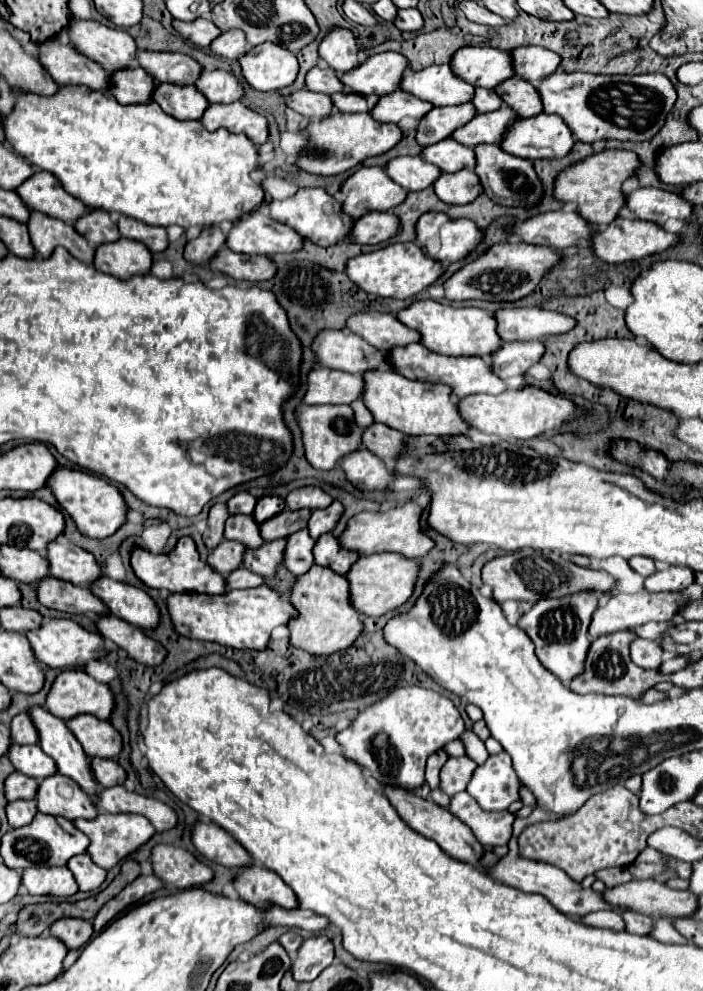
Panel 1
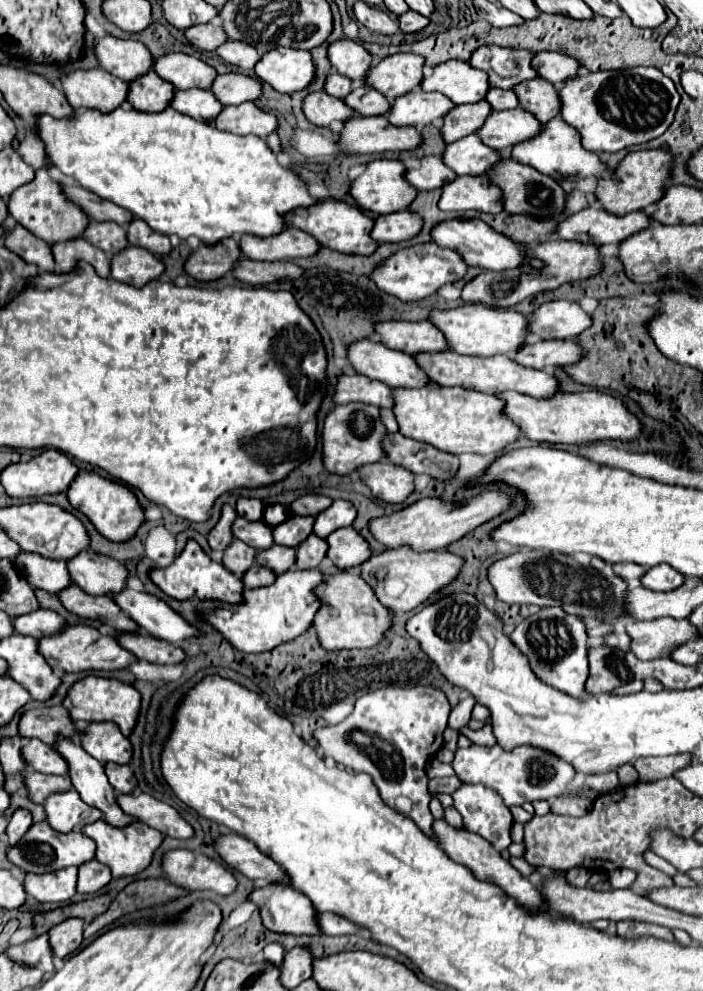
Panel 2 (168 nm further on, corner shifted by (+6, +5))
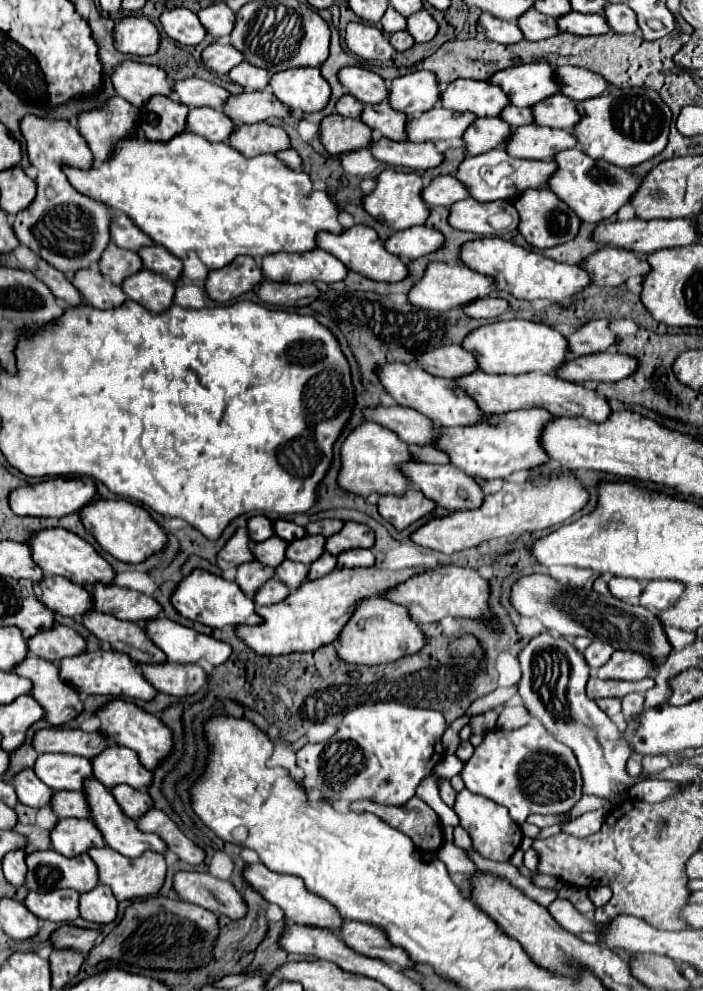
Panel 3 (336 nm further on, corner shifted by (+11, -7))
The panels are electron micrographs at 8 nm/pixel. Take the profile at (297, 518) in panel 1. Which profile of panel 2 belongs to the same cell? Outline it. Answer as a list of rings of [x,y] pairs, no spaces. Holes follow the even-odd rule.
[[[293,515],[287,521],[273,527],[273,541],[279,545],[297,547],[311,531],[313,531],[313,517],[309,515]]]

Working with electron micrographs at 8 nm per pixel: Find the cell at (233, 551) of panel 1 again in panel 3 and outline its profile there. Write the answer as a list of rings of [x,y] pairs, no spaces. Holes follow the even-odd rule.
[[[250,561],[238,567],[238,575],[236,575],[236,583],[240,585],[240,589],[248,595],[254,597],[256,591],[260,589],[260,585],[264,585],[266,581],[270,581],[276,575],[276,571],[268,565],[262,565],[260,561]]]

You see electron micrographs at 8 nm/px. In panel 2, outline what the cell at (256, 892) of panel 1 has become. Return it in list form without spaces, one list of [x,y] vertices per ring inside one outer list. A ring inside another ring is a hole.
[[[269,883],[249,893],[249,899],[259,907],[263,925],[279,933],[319,933],[317,911],[311,901],[283,883]]]

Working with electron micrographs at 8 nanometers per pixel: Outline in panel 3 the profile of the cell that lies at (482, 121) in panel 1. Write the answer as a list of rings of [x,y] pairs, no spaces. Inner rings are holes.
[[[524,125],[512,133],[512,141],[504,145],[512,157],[520,159],[538,159],[538,161],[550,161],[564,149],[578,147],[576,137],[570,131],[550,129],[542,125]]]

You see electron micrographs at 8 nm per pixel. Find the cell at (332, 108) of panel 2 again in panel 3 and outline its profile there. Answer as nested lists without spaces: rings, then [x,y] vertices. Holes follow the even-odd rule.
[[[338,113],[322,121],[322,143],[330,155],[342,155],[374,143],[372,129],[360,119],[348,119]]]

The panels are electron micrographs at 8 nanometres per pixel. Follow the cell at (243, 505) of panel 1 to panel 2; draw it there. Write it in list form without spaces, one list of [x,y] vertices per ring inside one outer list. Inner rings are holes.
[[[239,497],[235,509],[237,509],[237,515],[241,515],[249,521],[259,521],[263,515],[263,503],[253,497]]]

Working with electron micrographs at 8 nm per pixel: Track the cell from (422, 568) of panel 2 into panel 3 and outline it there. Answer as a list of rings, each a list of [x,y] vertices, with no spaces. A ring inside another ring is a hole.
[[[446,565],[446,567],[430,569],[428,573],[422,573],[420,577],[414,577],[412,581],[398,585],[396,589],[390,589],[388,593],[382,593],[382,597],[408,607],[414,621],[418,623],[438,623],[444,617],[464,617],[464,619],[484,623],[494,633],[502,631],[502,625],[494,619],[490,611],[490,603],[488,603],[490,581],[470,567]]]

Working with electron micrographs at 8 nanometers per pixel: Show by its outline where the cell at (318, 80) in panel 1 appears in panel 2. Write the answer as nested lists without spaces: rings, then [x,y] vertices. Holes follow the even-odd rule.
[[[331,69],[331,73],[325,79],[325,93],[333,95],[333,97],[345,97],[351,91],[351,81],[343,75],[339,75],[335,69]]]

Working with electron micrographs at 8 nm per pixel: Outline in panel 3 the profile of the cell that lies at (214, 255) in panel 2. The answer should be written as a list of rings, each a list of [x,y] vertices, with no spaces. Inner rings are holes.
[[[236,257],[228,269],[210,271],[206,281],[206,293],[218,303],[240,297],[242,293],[254,291],[264,281],[260,263],[252,257]]]

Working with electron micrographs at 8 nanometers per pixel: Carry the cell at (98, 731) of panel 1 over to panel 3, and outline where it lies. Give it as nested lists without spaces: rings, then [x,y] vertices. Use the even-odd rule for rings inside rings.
[[[110,745],[100,757],[94,757],[92,767],[94,777],[108,789],[122,783],[134,789],[148,789],[152,785],[152,773],[140,765],[138,753],[120,745]]]

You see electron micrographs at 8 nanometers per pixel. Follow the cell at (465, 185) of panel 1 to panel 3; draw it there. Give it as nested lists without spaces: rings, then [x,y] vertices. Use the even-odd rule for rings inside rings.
[[[472,197],[458,201],[456,205],[452,205],[450,217],[448,217],[450,225],[460,229],[460,231],[470,231],[482,237],[498,237],[504,235],[508,231],[514,231],[518,227],[518,211],[514,207],[514,203],[510,201],[492,201],[488,205],[472,201]],[[504,213],[510,215],[510,225],[508,227],[498,227],[494,223],[494,219]]]

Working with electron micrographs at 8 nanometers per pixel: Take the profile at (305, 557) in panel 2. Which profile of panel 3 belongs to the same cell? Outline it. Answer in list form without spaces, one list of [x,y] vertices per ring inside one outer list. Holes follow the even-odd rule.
[[[324,553],[324,557],[320,557],[320,561],[314,561],[310,565],[310,573],[308,573],[308,579],[320,579],[324,575],[328,575],[330,571],[336,569],[336,559],[334,555],[330,553]]]

